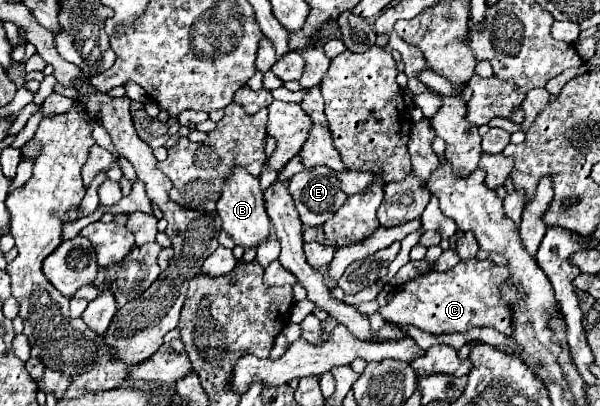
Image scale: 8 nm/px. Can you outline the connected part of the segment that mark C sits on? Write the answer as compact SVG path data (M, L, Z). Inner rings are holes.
M474 258L461 261L456 268L448 272L430 270L428 274L402 284L394 290L392 300L378 312L386 322L412 324L430 334L470 332L472 328L488 326L510 336L510 307L501 302L500 292L508 276L510 273L505 266L496 266L490 260Z

